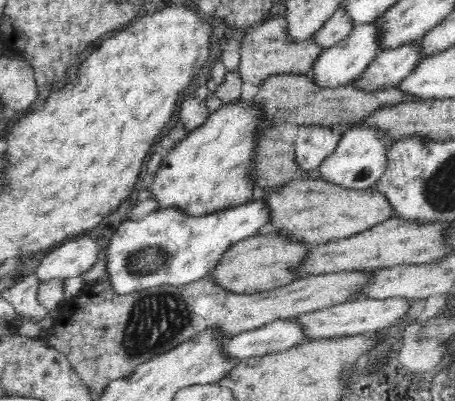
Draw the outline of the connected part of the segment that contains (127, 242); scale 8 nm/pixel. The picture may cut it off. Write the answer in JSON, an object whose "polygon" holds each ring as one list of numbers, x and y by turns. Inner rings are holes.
{"polygon":[[263,202,243,203,205,216,186,216,176,208,167,208,167,211,157,210,142,216,139,220,127,219,117,226,115,234,111,236,109,244,103,250,103,256,107,260,110,286,116,294,127,295,147,290,147,288,163,285,184,286,198,281,214,269,225,249,252,237,267,219,270,219,270,214]]}

